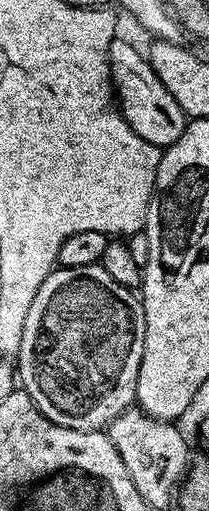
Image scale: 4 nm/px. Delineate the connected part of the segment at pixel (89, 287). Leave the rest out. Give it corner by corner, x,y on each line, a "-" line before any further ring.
101,263
55,268
42,278
24,319
23,338
16,356
21,388
52,423
69,429
102,431
136,401
136,383
144,355
144,307
135,290
124,287

